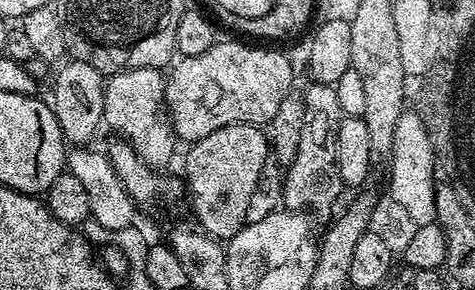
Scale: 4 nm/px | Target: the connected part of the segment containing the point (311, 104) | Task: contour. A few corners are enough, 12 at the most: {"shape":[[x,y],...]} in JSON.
{"shape":[[332,85],[304,89],[306,126],[284,201],[314,214],[344,192]]}

